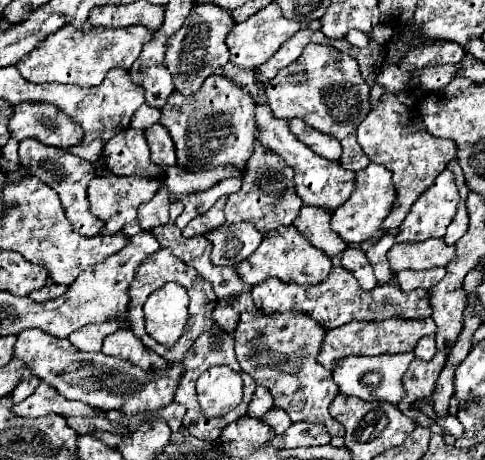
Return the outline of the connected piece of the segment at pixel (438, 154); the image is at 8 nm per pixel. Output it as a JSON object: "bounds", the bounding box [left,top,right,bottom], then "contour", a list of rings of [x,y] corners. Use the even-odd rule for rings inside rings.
{"bounds":[357,92,457,252],"contour":[[[385,92],[379,104],[369,112],[369,116],[357,128],[357,140],[363,152],[371,158],[371,162],[381,164],[393,172],[393,184],[397,190],[397,202],[391,208],[389,216],[381,224],[381,232],[361,244],[361,250],[367,252],[383,234],[397,230],[405,216],[409,214],[415,200],[433,184],[433,180],[447,168],[447,164],[457,156],[457,144],[453,140],[435,138],[425,132],[425,126],[419,120],[419,112],[409,108],[397,100],[395,94]]]}

